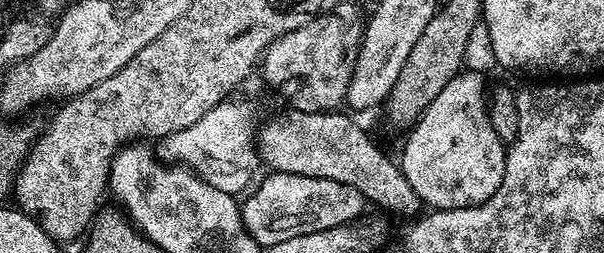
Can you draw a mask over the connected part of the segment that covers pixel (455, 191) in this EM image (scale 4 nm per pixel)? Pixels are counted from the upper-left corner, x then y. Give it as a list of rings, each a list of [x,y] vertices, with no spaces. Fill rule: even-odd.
[[[461,71],[426,107],[426,111],[417,119],[416,124],[407,130],[404,141],[404,154],[398,157],[398,164],[410,187],[419,195],[425,206],[433,205],[433,210],[465,209],[471,205],[481,205],[502,183],[506,145],[498,139],[494,127],[490,127],[488,102],[486,100],[485,74]]]

